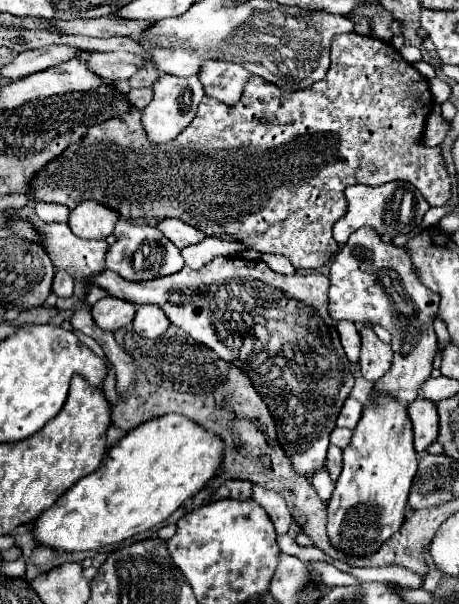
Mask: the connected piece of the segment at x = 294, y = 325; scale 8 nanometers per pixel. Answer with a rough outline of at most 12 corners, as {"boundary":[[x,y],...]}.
{"boundary":[[214,257],[130,283],[248,375],[298,475],[354,385],[328,277]]}

